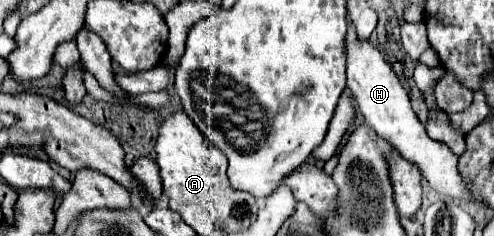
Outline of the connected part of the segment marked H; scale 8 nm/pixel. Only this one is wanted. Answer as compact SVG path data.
M348 20L348 32L344 40L344 54L346 54L346 86L354 94L354 100L358 102L358 108L362 110L366 122L384 138L388 140L408 162L414 162L422 176L428 180L432 190L450 196L454 200L474 200L476 198L468 192L466 178L458 172L458 156L452 154L444 144L434 142L420 120L416 118L408 92L402 88L398 76L394 74L392 66L384 60L380 50L370 40L360 40L356 36L354 26Z

